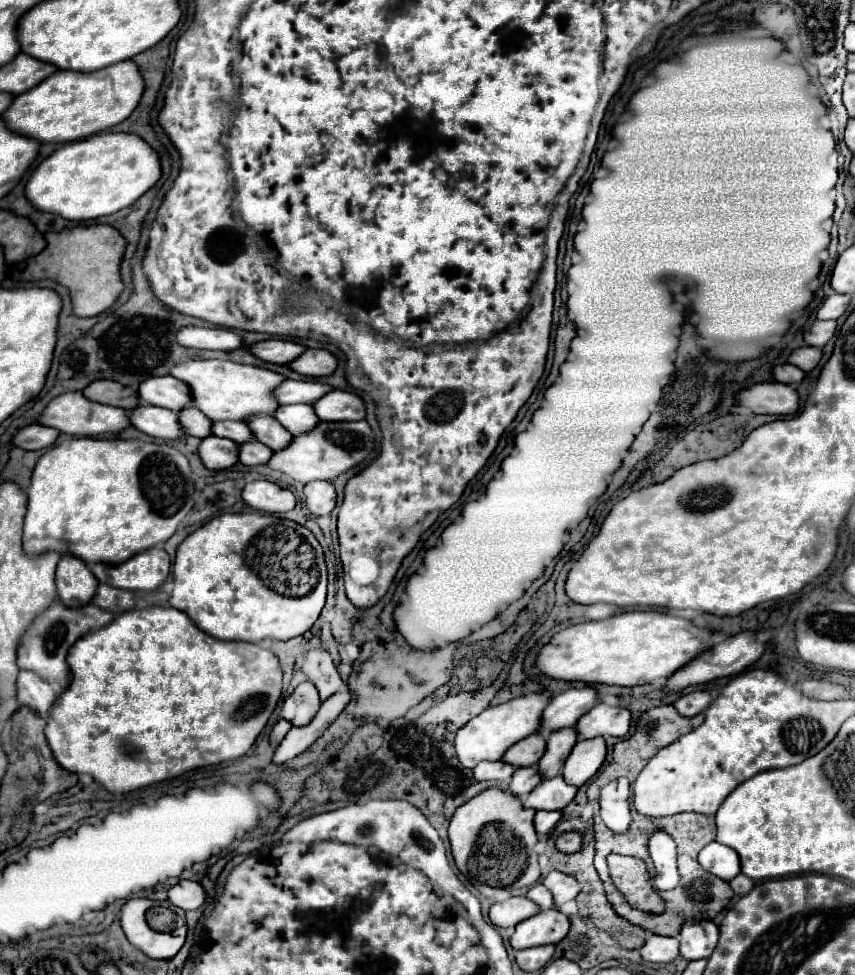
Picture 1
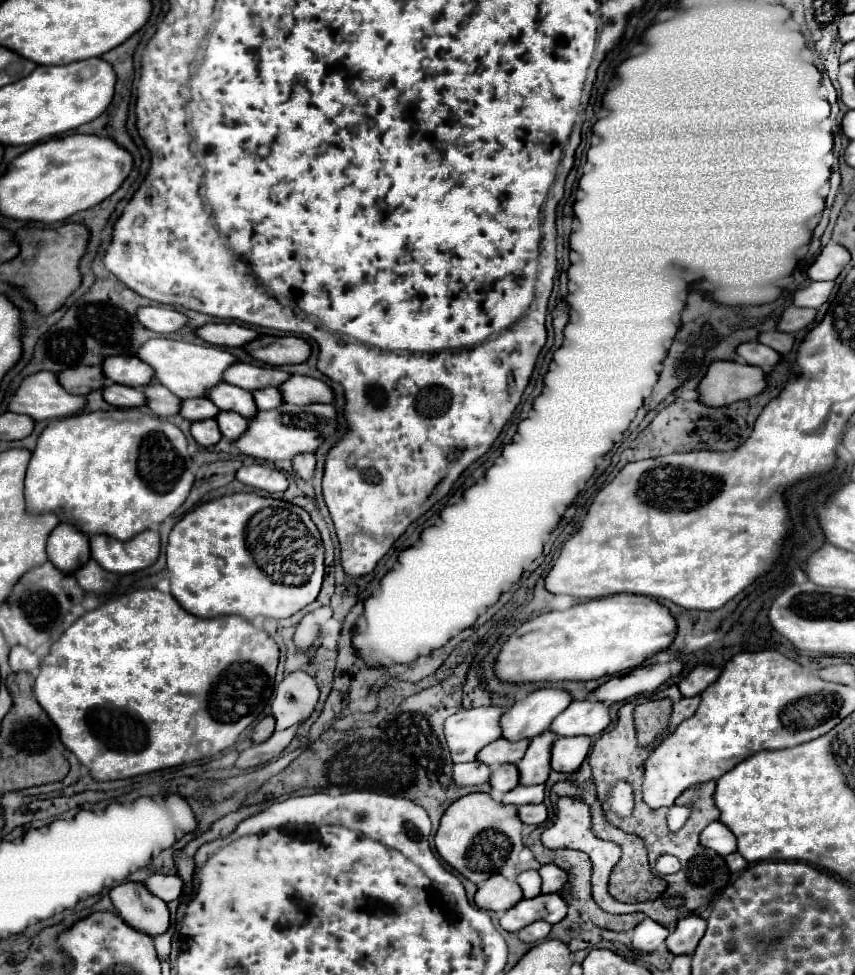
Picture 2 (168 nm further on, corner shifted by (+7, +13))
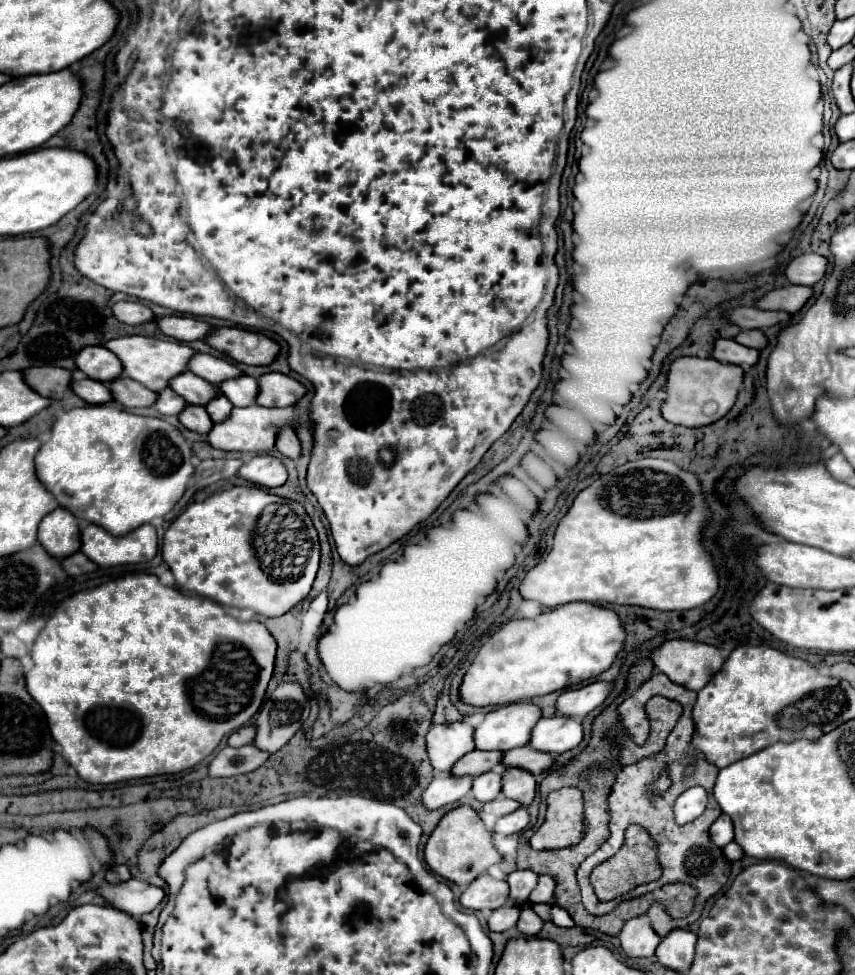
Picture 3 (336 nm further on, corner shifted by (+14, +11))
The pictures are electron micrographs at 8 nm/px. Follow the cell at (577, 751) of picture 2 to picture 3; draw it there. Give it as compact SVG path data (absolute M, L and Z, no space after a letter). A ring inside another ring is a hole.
M522 746L522 748L512 748L512 750L504 752L500 766L502 768L522 768L522 770L538 776L552 766L552 758L548 754L540 754L528 746Z

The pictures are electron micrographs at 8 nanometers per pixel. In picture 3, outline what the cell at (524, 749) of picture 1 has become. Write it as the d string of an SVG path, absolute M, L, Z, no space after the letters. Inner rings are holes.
M472 750L466 756L462 756L452 768L450 774L454 776L480 776L500 764L500 754L502 752L482 752L482 750Z

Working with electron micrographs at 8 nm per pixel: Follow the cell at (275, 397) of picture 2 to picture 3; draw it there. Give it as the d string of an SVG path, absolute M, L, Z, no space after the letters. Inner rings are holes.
M238 376L238 378L230 378L226 382L220 384L220 392L234 404L234 406L250 406L256 402L256 394L258 394L258 380L252 376Z

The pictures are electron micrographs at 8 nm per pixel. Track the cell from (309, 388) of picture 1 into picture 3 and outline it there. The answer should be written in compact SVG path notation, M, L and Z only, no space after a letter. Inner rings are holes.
M196 352L196 354L190 358L188 370L194 372L194 374L198 374L200 378L208 380L208 382L214 384L214 386L218 386L220 382L224 382L224 380L228 380L228 378L236 378L236 376L242 374L242 372L240 372L234 364L230 364L228 360L216 358L216 356L212 356L212 354L202 354L202 352Z

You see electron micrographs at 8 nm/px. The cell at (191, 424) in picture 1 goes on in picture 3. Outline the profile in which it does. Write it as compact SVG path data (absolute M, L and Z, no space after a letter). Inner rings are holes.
M118 376L108 384L108 388L112 392L112 398L126 408L150 406L156 400L156 392L148 390L146 386L140 386L136 380L130 380L128 376Z

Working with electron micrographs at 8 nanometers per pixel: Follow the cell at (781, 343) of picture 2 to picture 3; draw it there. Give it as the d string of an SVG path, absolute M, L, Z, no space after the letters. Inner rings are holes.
M742 330L734 340L738 344L744 344L744 346L756 348L756 350L762 350L766 346L766 336L760 330Z

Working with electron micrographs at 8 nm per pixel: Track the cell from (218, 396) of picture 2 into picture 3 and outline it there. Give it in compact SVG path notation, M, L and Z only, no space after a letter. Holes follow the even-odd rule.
M182 372L176 378L172 378L170 388L178 396L182 396L188 404L198 404L198 406L206 406L212 394L218 394L216 386L212 386L210 382L204 382L200 376L192 372Z

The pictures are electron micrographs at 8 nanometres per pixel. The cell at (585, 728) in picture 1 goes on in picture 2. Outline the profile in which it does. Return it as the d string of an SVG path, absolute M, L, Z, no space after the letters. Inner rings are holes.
M585 698L571 702L565 712L553 720L549 730L557 736L595 736L609 724L609 706L595 698Z

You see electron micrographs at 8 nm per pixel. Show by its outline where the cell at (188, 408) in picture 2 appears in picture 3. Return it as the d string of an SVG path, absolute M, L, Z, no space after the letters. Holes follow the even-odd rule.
M164 388L158 392L158 400L154 404L154 408L164 414L164 416L176 416L180 414L180 410L184 410L184 398L180 398L174 390L170 388Z

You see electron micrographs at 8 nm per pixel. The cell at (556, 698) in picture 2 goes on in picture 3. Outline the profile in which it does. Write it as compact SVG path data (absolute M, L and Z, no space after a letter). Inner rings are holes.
M530 702L500 706L484 716L474 730L476 750L512 750L528 744L532 726L540 720L540 708Z

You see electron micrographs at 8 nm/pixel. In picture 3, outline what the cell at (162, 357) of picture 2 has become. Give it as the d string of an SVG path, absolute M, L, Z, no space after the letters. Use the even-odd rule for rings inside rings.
M120 336L120 338L104 342L104 348L108 348L110 352L114 352L120 358L124 376L144 384L146 388L150 388L154 392L164 390L164 386L168 386L170 378L174 378L176 374L186 372L186 362L194 354L194 350L188 348L186 344L148 338L148 336Z

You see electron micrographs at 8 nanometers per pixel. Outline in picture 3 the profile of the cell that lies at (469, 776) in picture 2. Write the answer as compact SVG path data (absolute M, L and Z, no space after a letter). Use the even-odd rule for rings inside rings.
M440 774L424 790L422 806L426 810L438 810L438 808L444 808L446 804L458 802L460 798L464 798L468 794L470 784L472 784L470 776L456 778L456 776L450 776L450 774Z

